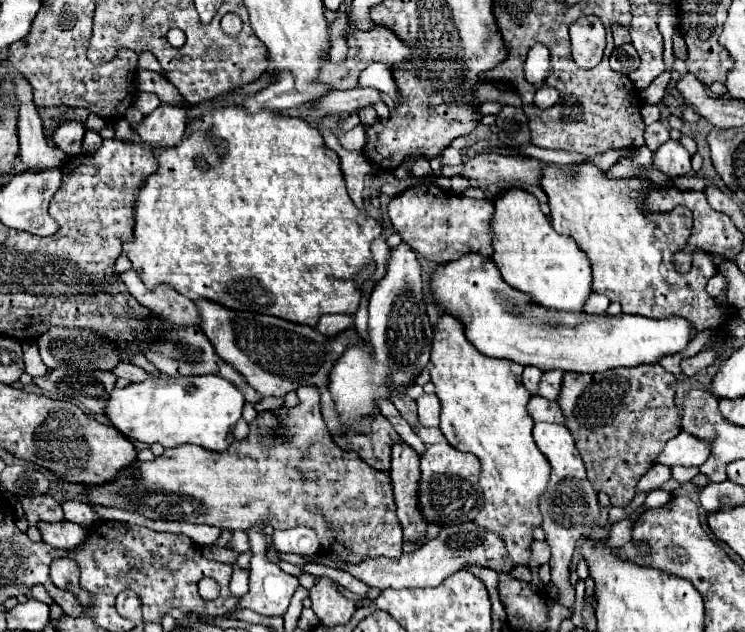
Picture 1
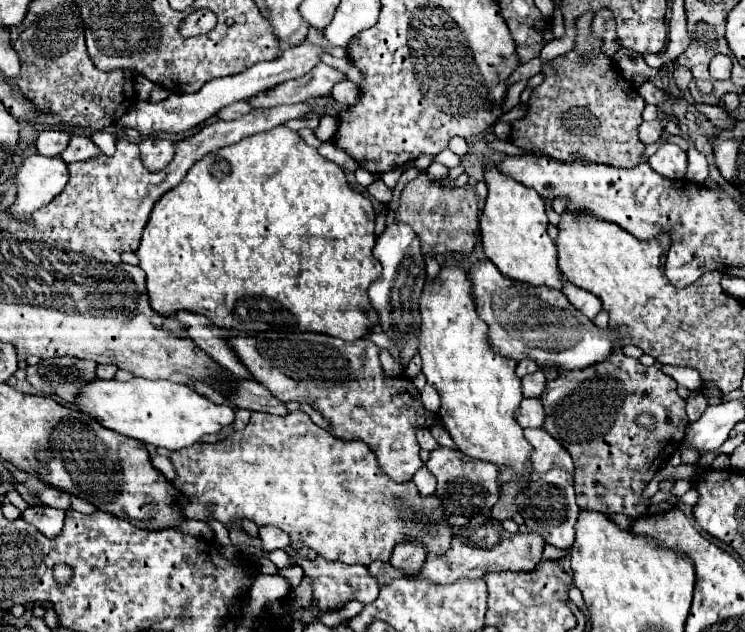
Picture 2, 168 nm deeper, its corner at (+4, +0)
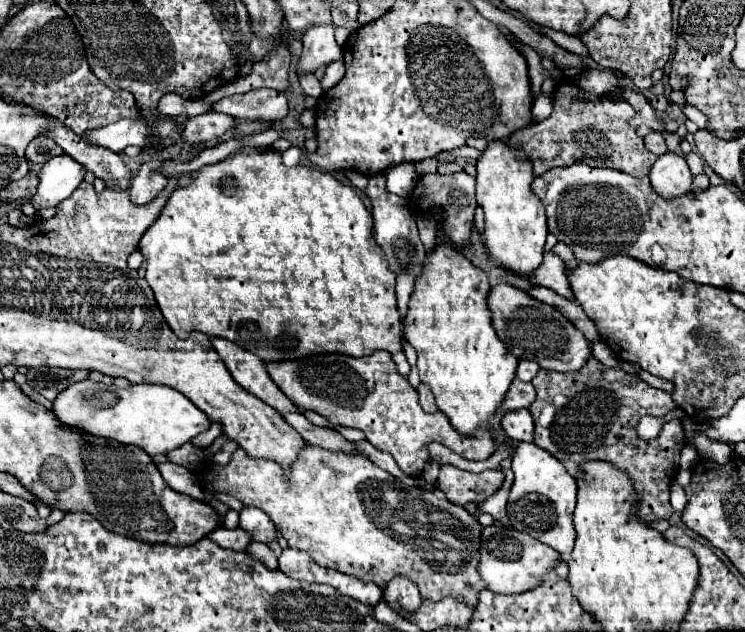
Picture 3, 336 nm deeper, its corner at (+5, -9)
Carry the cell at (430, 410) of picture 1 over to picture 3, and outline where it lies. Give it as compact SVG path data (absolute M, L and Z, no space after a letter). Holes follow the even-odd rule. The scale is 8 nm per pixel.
M421 383L421 385L417 387L417 393L419 393L419 403L421 403L421 407L423 407L427 413L435 413L435 411L437 411L437 405L435 405L435 401L433 401L431 389Z

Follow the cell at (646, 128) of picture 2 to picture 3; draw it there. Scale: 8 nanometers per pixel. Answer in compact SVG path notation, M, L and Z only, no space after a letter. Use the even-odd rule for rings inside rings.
M651 131L651 133L645 137L645 147L647 147L651 153L655 153L655 155L663 155L663 153L667 153L665 139L663 139L661 133L653 133L653 131Z

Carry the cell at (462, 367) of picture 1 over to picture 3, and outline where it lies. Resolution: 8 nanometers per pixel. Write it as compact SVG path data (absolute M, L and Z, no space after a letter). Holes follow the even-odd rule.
M439 241L435 251L427 255L423 273L411 293L405 339L417 351L421 381L431 387L439 411L449 417L453 429L465 437L483 429L491 433L497 447L513 447L513 441L503 431L495 431L489 419L499 413L519 361L493 331L487 293L487 275L455 251L451 243Z

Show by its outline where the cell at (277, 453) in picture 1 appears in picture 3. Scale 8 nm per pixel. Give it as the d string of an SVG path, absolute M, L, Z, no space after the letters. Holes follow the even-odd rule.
M311 443L301 447L299 457L291 463L289 471L291 477L285 477L285 469L277 461L253 459L243 449L237 449L227 465L209 465L205 473L199 475L211 477L211 487L207 487L207 493L227 493L239 499L245 507L265 511L291 549L311 553L311 557L323 567L363 577L365 581L377 583L381 589L385 589L395 575L407 575L419 585L421 595L431 601L453 595L467 605L477 605L477 595L481 589L485 589L485 583L477 575L481 525L463 507L447 499L443 501L443 493L439 489L427 493L419 487L407 487L399 479L395 479L393 485L393 477L379 469L369 457L331 453ZM389 503L395 505L395 511L389 507Z

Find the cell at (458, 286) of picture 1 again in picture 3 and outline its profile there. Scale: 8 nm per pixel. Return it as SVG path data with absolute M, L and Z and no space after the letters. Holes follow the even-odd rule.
M499 283L497 287L491 287L487 295L487 305L493 315L493 329L501 341L505 341L505 347L511 355L517 359L531 359L541 369L553 369L561 373L579 371L591 357L589 341L559 313L559 309L537 301L527 291L521 291L513 285Z

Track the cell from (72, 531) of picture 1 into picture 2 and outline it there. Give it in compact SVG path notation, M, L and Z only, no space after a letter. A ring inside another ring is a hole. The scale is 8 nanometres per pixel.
M32 506L22 512L22 520L36 526L46 536L56 536L64 526L64 512L48 506Z

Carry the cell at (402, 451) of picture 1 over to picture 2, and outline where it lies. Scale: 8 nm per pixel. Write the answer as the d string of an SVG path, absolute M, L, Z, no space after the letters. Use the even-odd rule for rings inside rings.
M402 542L398 544L398 548L394 550L390 564L400 570L406 578L418 576L422 566L426 562L426 550L420 544L412 544L412 542Z

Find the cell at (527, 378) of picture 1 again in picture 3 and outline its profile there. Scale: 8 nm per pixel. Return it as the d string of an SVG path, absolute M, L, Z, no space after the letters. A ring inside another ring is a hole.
M519 361L519 367L517 367L517 377L521 381L531 381L539 371L539 365L535 361Z

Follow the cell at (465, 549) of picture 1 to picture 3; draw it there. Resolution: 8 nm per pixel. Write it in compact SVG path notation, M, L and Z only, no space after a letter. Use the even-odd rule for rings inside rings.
M483 527L481 531L481 551L477 573L485 581L489 591L495 593L523 593L527 589L537 587L543 581L543 575L555 567L561 559L553 547L529 537L527 533L519 533L509 527Z

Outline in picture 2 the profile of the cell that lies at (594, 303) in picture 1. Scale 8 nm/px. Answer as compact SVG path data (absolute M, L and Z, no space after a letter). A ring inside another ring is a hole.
M566 280L566 284L562 284L562 292L570 300L570 304L574 308L578 308L582 314L586 314L590 320L602 310L602 304L600 304L600 300L596 296L592 296L590 292L584 292L580 288L576 288L568 280Z

